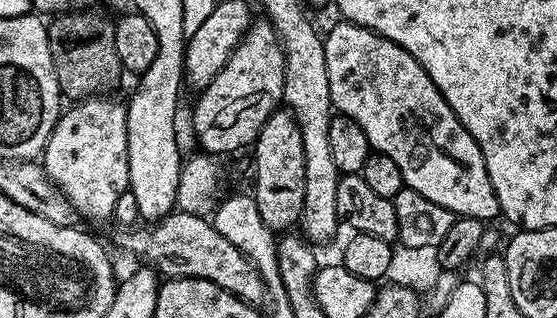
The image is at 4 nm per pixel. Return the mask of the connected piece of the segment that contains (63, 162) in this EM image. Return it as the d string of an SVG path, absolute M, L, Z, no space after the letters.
M101 94L99 96L90 96L87 100L73 103L71 105L72 109L70 109L69 112L67 109L67 111L61 115L60 119L56 121L54 130L48 139L48 145L44 147L42 153L42 167L45 174L60 188L60 193L72 203L73 213L75 213L77 217L85 216L88 220L105 219L107 221L114 210L114 202L118 202L120 195L128 191L128 142L126 140L126 120L128 109L123 99L111 100L112 98L111 95Z

